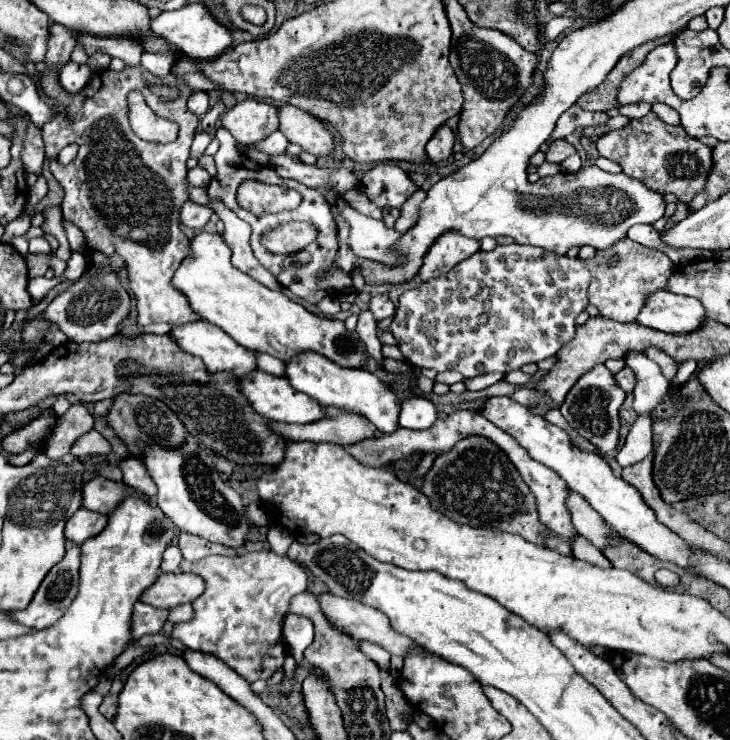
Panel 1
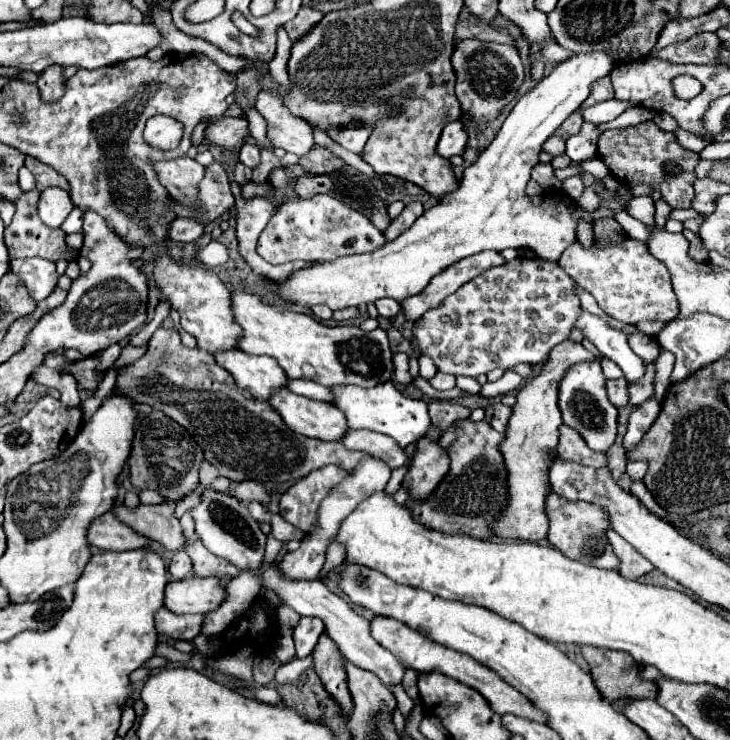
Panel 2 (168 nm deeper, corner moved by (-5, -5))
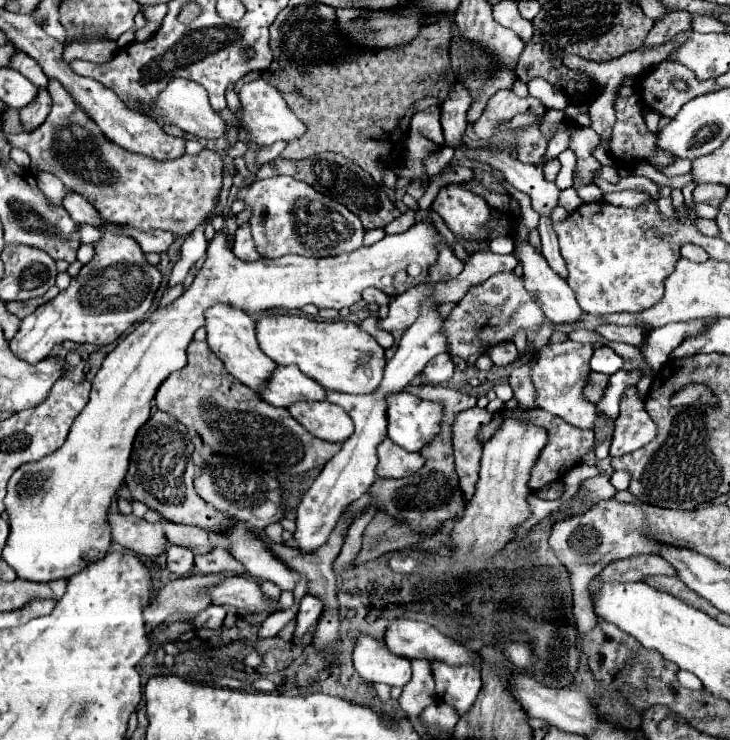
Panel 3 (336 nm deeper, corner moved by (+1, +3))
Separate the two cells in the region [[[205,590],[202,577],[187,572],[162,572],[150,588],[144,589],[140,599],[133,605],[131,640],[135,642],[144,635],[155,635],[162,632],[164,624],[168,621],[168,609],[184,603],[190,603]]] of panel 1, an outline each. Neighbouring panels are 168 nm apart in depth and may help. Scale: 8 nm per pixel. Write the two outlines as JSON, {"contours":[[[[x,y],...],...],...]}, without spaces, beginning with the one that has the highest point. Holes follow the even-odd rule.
{"contours":[[[[162,572],[150,588],[144,589],[138,601],[168,610],[192,602],[204,590],[205,583],[199,575],[191,572]]],[[[137,600],[132,610],[130,642],[135,642],[144,635],[155,635],[162,632],[167,621],[167,609],[153,607]]]]}

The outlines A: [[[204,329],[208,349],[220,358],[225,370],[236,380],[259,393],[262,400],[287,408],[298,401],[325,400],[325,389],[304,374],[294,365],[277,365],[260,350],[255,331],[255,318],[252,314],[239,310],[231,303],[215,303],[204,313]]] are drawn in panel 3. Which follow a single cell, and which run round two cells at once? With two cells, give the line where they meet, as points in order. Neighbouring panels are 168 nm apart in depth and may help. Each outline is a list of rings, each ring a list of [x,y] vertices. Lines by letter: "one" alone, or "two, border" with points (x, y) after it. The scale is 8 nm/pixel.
A: two, border (276, 364), (268, 374), (266, 381), (258, 389), (259, 392)

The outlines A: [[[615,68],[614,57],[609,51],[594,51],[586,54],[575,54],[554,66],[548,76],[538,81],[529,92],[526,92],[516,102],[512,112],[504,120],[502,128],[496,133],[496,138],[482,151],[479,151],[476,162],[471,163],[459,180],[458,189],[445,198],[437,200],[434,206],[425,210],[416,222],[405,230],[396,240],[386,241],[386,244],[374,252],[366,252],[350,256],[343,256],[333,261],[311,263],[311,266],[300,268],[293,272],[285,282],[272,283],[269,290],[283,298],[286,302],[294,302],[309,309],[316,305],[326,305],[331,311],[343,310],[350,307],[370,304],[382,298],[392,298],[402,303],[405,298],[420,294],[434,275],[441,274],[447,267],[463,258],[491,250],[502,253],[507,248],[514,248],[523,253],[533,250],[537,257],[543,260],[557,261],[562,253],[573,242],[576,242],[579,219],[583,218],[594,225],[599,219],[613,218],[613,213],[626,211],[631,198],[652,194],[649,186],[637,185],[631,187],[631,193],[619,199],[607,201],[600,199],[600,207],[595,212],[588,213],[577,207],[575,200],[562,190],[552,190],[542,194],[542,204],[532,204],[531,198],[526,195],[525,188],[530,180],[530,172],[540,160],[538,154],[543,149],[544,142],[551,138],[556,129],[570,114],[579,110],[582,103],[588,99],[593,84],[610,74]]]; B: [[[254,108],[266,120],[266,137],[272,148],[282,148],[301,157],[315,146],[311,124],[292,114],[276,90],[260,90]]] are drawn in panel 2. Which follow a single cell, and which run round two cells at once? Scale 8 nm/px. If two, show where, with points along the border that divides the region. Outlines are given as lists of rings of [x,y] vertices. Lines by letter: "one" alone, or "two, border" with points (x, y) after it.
A: one
B: one

